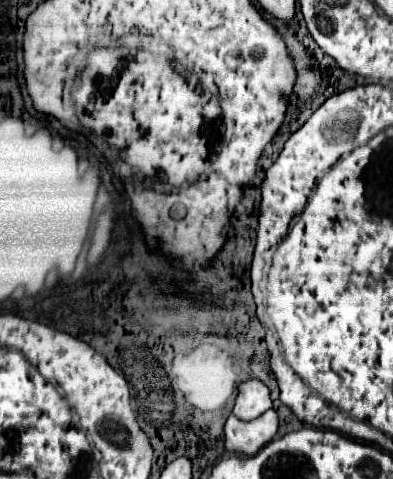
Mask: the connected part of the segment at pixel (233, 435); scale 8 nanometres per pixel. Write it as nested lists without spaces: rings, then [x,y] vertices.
[[[276,410],[264,412],[252,422],[242,422],[234,414],[226,420],[224,442],[228,452],[240,452],[244,456],[254,456],[264,444],[268,444],[278,432]]]

